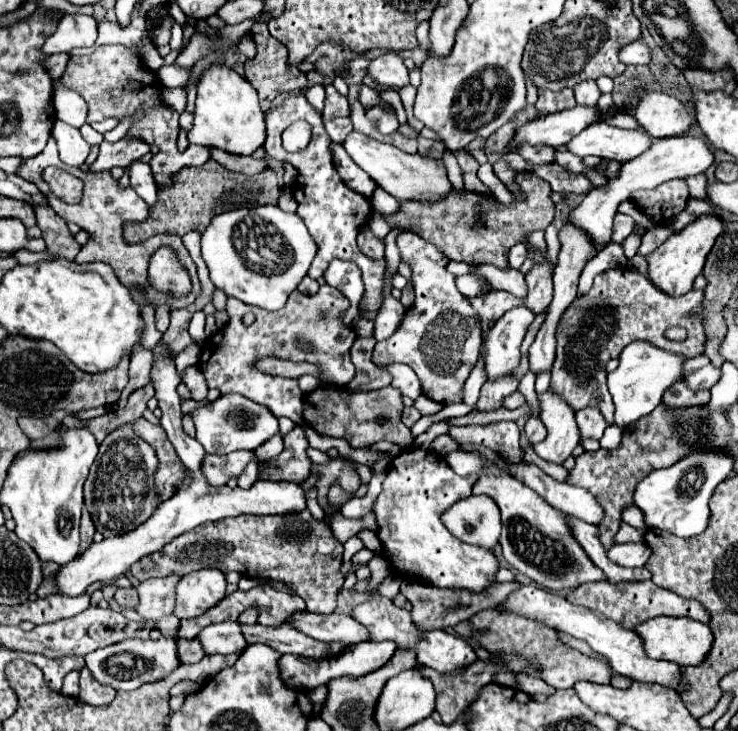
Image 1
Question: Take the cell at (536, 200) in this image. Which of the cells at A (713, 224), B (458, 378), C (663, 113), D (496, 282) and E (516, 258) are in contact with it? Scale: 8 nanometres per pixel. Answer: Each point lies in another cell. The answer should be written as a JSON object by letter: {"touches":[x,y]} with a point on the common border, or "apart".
{"A":"apart","B":{"touches":[432,244]},"C":"apart","D":{"touches":[479,264]},"E":{"touches":[508,253]}}

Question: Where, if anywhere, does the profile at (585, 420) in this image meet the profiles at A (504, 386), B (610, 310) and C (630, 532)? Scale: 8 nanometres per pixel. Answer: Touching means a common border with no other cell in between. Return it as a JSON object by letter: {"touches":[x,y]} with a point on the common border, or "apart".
{"A":"apart","B":{"touches":[599,409]},"C":"apart"}

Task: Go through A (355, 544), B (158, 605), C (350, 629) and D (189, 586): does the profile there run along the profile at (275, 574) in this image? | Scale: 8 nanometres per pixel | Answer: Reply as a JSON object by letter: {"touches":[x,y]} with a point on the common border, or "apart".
{"A":{"touches":[342,560]},"B":{"touches":[162,577]},"C":{"touches":[318,612]},"D":{"touches":[204,568]}}

